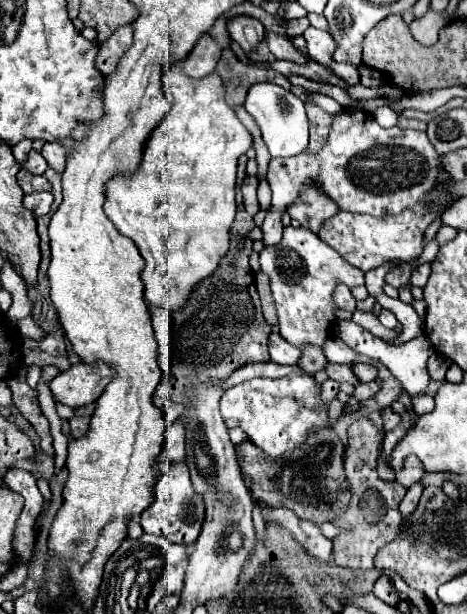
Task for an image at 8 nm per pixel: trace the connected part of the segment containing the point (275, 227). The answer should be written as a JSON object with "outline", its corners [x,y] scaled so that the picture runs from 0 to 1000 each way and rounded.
{"outline":[[[732,178],[711,187],[702,233],[685,246],[578,262],[574,295],[582,305],[582,334],[561,363],[561,393],[565,399],[587,399],[604,389],[604,350],[638,327],[655,305],[677,305],[702,318],[724,331],[728,344],[827,353],[891,337],[925,314],[938,292],[942,249],[908,213],[865,213],[857,207],[822,210],[805,200],[797,184]]]}

